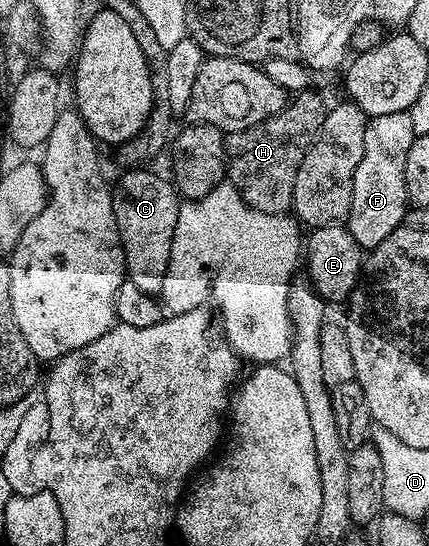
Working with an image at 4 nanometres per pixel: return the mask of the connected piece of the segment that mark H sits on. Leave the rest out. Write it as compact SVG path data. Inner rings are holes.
M304 92L289 101L282 112L245 130L231 131L224 140L226 178L233 182L246 204L258 212L288 214L292 209L294 180L304 154L324 123L326 105L313 92Z

